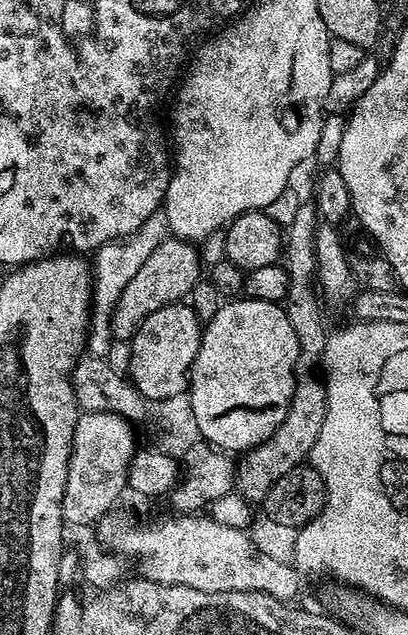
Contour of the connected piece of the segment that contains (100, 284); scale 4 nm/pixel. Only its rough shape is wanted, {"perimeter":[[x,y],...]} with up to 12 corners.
{"perimeter":[[159,208],[92,254],[88,350],[109,355],[128,280],[170,234]]}

